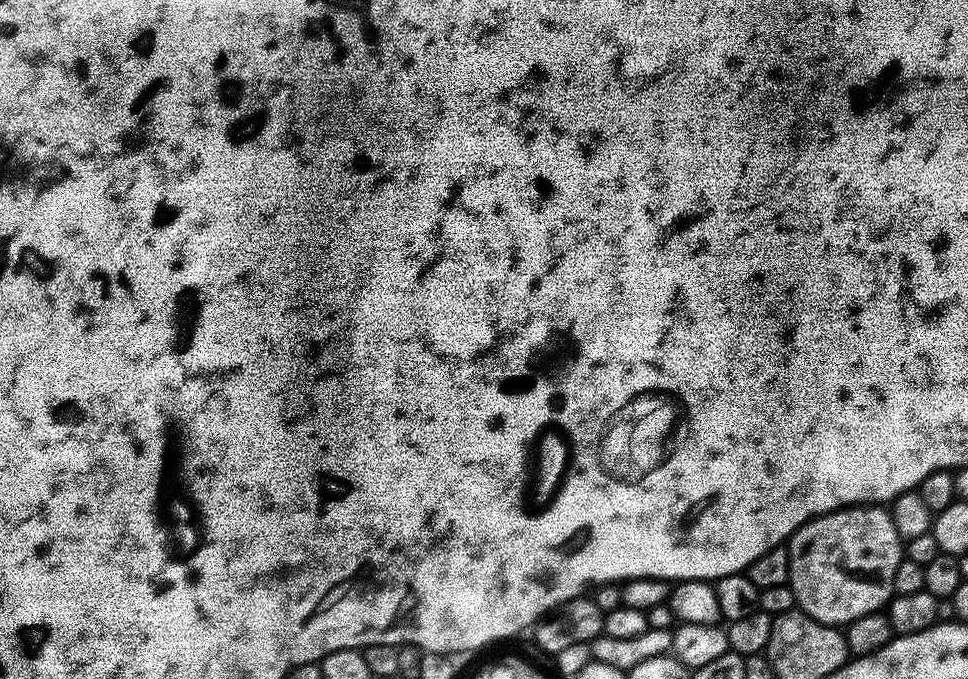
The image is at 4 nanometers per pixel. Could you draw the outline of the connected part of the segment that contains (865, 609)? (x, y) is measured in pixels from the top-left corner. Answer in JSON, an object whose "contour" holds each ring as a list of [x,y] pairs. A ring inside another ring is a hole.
{"contour":[[[854,504],[828,512],[825,516],[815,516],[796,529],[786,547],[790,558],[788,583],[796,595],[799,611],[813,616],[818,622],[833,626],[846,626],[854,618],[862,618],[862,614],[881,611],[891,601],[894,573],[906,552],[898,530],[894,530],[891,511],[874,504]]]}

